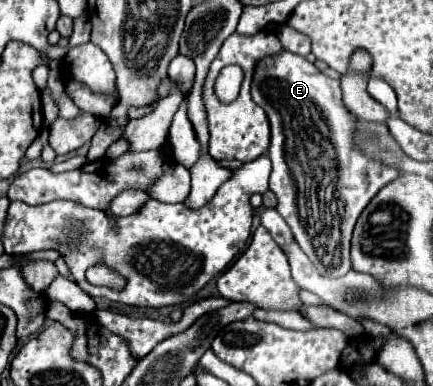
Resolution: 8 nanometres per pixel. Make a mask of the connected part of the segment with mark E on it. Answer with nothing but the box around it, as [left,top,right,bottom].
[252,52,398,278]

